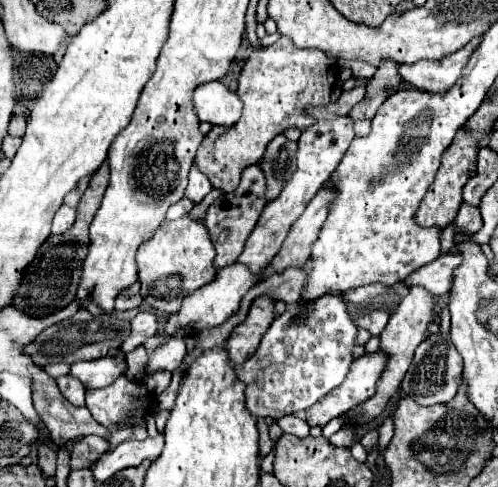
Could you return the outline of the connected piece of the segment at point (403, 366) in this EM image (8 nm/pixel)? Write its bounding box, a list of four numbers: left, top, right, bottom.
[351,289,437,425]

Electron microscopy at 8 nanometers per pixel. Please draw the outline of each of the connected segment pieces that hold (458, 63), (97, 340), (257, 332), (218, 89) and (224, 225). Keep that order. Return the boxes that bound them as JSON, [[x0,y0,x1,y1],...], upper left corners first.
[[399,36,481,93],[23,309,131,365],[225,297,275,365],[193,81,243,127],[205,165,267,269]]

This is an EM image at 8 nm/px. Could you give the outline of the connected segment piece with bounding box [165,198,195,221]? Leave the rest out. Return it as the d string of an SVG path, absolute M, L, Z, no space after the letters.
M182 198L179 202L169 207L166 213L165 221L176 220L188 214L194 206L195 204L189 201L189 199Z

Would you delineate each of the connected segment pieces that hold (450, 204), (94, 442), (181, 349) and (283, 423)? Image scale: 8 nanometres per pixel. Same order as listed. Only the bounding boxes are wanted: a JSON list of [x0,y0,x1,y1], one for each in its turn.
[[415,129,477,229],[71,435,109,469],[147,337,187,375],[277,415,309,437]]

